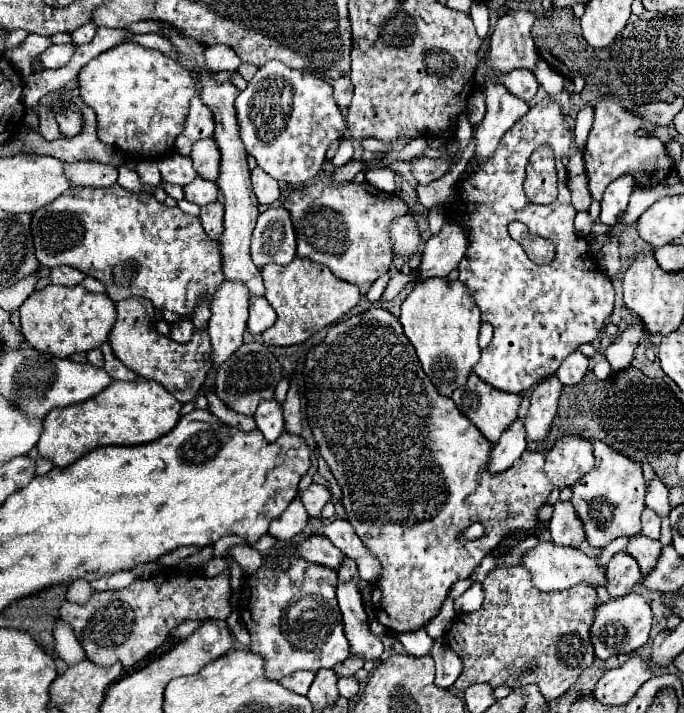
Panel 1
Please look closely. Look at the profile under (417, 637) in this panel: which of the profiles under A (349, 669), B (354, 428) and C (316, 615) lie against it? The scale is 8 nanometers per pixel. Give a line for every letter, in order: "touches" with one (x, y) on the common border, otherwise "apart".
A: apart
B: touches (410, 631)
C: apart

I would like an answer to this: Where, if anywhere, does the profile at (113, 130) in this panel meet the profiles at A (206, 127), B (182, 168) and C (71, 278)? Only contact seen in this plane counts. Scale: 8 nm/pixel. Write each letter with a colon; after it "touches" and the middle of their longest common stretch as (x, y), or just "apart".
A: touches (184, 122)
B: touches (165, 154)
C: apart

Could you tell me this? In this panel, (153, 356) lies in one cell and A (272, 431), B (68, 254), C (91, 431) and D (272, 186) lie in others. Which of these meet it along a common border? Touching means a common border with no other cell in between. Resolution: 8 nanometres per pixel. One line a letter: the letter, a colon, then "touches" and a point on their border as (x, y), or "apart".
A: apart
B: touches (139, 296)
C: touches (163, 387)
D: apart

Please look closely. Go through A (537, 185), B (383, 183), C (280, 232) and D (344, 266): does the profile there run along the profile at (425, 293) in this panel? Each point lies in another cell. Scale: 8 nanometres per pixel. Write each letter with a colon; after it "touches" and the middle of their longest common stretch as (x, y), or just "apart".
A: apart
B: apart
C: apart
D: apart

